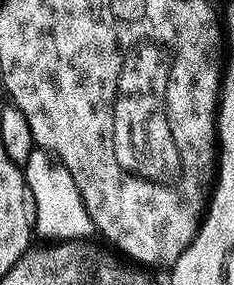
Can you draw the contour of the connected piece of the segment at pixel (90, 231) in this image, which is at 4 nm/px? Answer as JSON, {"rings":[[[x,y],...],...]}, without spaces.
{"rings":[[[35,149],[32,157],[28,157],[24,174],[36,205],[34,230],[39,240],[72,243],[95,238],[94,222],[84,205],[84,197],[80,197],[80,189],[64,164],[58,162],[50,152]]]}

